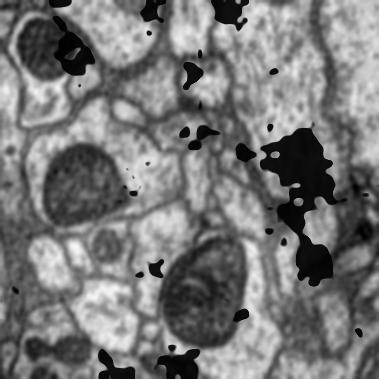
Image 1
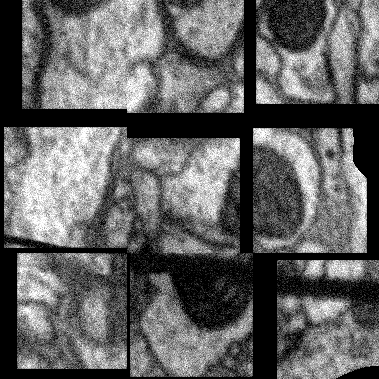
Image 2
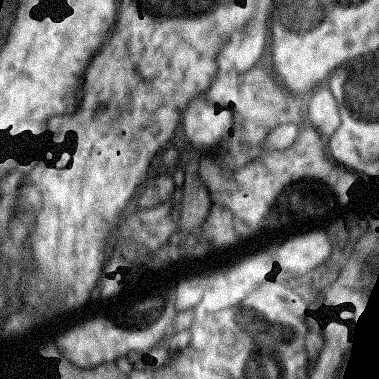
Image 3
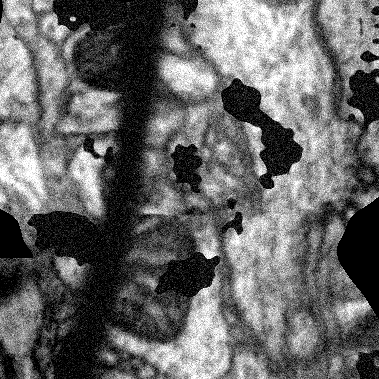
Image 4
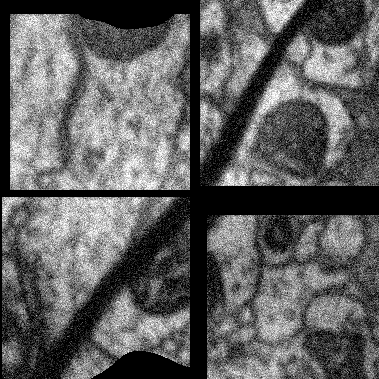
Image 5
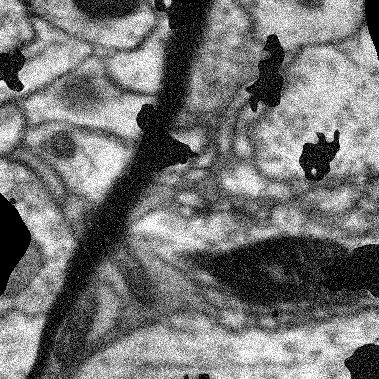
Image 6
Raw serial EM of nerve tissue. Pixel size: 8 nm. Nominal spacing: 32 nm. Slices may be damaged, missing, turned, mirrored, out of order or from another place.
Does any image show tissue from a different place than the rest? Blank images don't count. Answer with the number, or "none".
6

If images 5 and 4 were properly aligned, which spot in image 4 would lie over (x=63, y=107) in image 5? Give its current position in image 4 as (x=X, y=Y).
(x=336, y=55)

